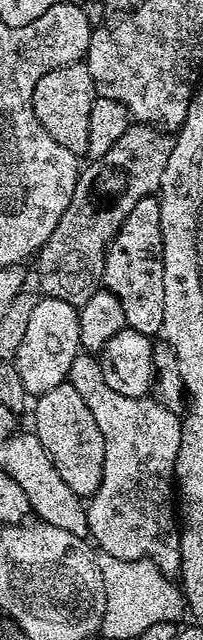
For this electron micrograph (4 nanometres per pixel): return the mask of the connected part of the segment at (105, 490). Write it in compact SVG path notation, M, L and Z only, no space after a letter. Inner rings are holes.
M87 352L77 354L68 373L68 381L74 384L74 388L78 388L78 392L82 392L82 400L86 400L86 408L90 408L98 429L102 432L102 440L106 444L106 464L102 472L102 484L86 506L91 541L103 553L120 558L122 561L148 559L167 576L179 575L180 528L178 502L174 497L174 479L178 448L182 440L181 415L177 411L167 410L151 396L135 398L114 392L114 388L110 388L110 384L102 380L99 361Z

